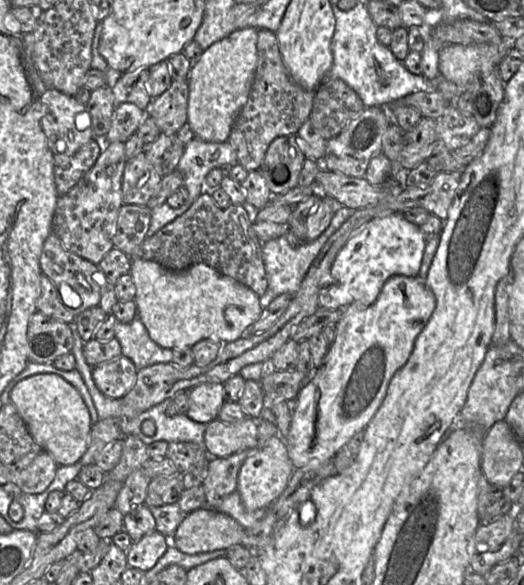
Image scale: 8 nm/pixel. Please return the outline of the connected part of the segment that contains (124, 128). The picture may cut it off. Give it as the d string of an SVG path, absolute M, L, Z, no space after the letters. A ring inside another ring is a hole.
M121 103L114 110L111 127L101 141L104 143L125 143L133 134L146 116L146 112L133 103Z

